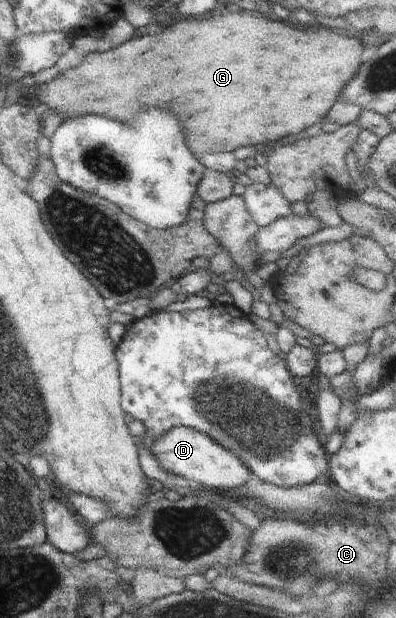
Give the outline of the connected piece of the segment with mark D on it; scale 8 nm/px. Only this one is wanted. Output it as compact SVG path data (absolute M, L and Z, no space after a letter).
M188 426L171 429L151 448L152 454L167 471L197 482L207 492L231 492L243 486L253 476L237 454L215 442L209 435Z

